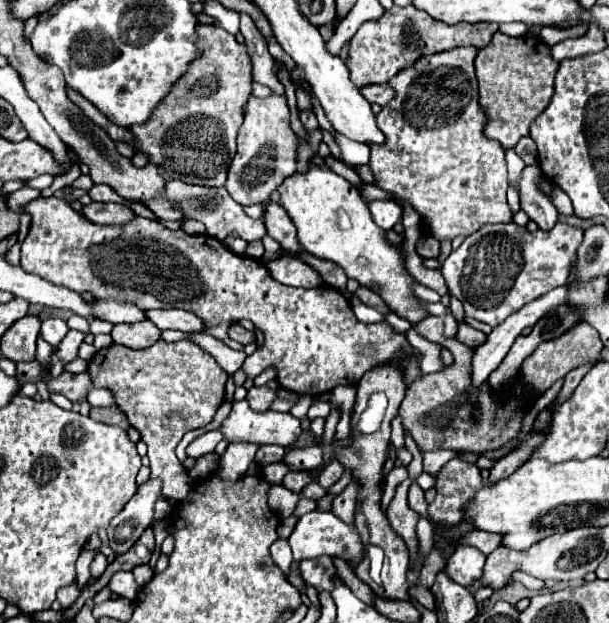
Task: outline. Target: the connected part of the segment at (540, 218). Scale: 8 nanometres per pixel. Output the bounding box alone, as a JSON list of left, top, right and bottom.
[519,166,557,230]

